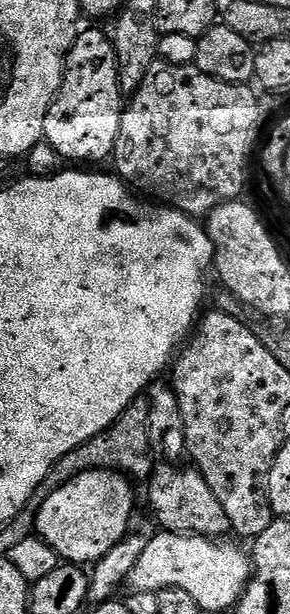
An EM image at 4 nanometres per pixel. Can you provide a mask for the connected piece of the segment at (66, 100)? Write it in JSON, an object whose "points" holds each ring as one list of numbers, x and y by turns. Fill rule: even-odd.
{"points":[[85,27,79,33,74,46,68,52,68,63,64,69,64,81,60,93,46,114,44,140,54,148,65,161,68,160,104,160,113,155,120,133,120,113,122,111,122,93,118,82,118,66,112,45,111,35,107,31]]}

